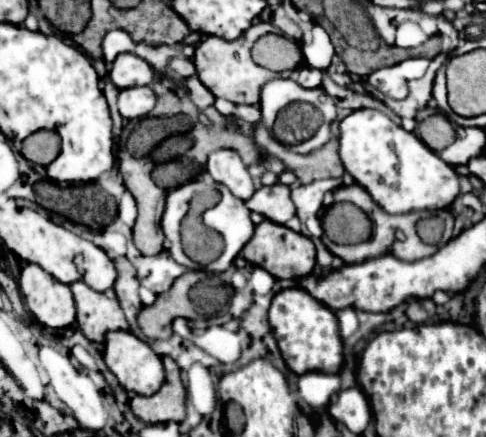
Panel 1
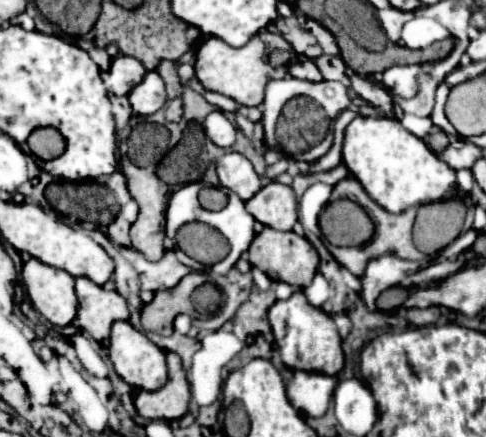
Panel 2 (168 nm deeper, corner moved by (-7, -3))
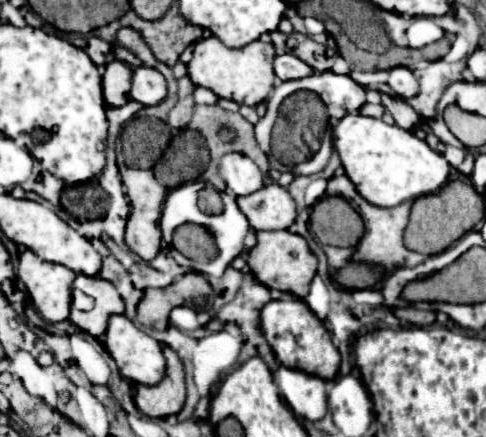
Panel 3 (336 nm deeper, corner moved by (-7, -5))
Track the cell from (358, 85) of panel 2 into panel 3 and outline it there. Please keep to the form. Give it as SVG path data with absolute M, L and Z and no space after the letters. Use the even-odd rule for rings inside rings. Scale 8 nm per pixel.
M381 94L381 104L385 106L387 112L391 112L391 116L395 118L395 124L409 130L413 128L415 124L421 122L421 116L399 96L387 96L387 94Z

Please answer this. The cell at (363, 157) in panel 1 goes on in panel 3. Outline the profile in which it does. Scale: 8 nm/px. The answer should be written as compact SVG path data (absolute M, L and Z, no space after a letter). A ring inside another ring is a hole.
M347 114L333 126L333 146L357 192L381 208L393 208L407 200L435 194L449 182L451 164L439 152L431 150L413 132L395 124L389 126L379 118Z

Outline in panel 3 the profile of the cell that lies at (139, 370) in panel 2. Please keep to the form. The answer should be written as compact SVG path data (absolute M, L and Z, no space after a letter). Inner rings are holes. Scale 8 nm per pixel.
M111 316L109 328L105 332L105 348L115 360L123 378L137 382L137 384L145 384L145 386L155 386L163 380L165 356L163 356L161 344L153 340L151 336L147 336L145 332L141 332L139 328L135 328L135 324L127 320L127 316Z

